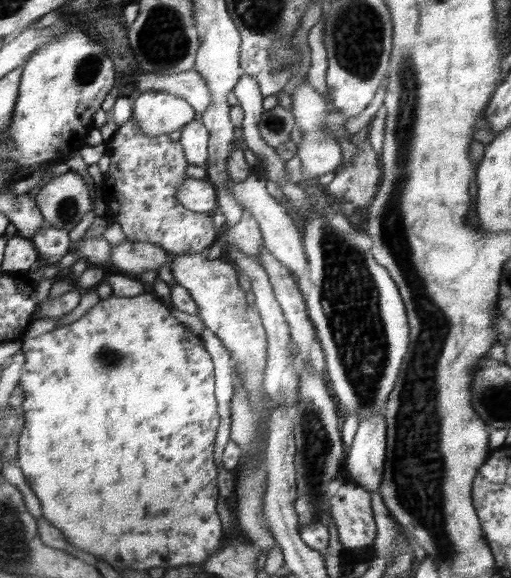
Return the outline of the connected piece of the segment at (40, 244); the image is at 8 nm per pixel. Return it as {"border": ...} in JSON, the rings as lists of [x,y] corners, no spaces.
{"border":[[[49,224],[39,230],[33,241],[42,253],[42,262],[48,260],[48,263],[56,264],[72,252],[74,242],[70,232],[71,230],[52,227]]]}

